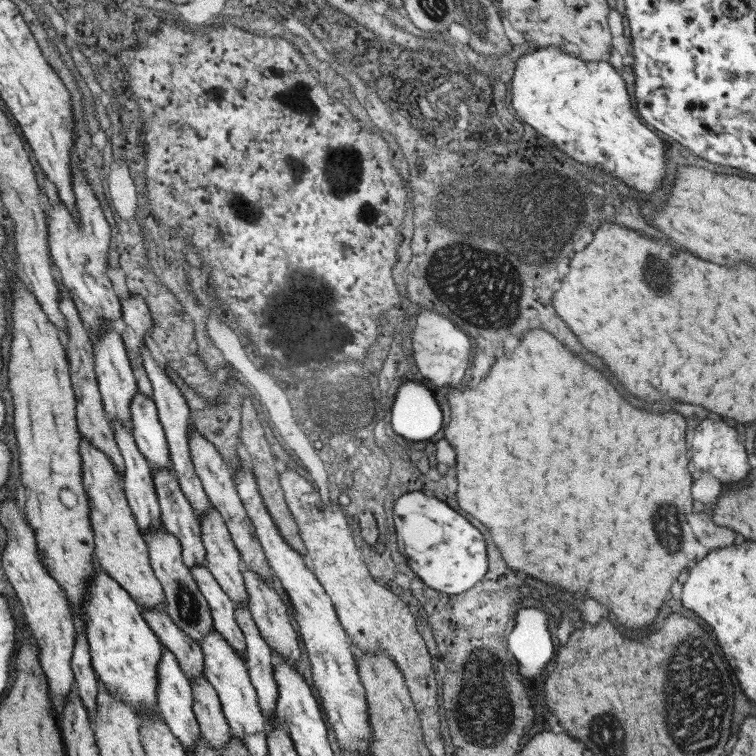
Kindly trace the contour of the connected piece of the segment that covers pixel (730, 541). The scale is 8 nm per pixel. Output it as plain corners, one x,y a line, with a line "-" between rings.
707,513
690,514
688,520
692,522
694,528
698,528
698,530
694,530
694,534
700,540
700,544
704,544
708,550
716,550
736,544
737,532
725,526
718,526
711,515

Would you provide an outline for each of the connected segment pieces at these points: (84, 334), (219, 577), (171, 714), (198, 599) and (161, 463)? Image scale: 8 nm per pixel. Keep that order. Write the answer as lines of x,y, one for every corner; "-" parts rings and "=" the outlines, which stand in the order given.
57,273
56,285
60,287
60,313
62,313
64,319
66,319
67,334
69,335
68,362
71,383
73,391
75,392
75,415
79,433
82,437
86,437
98,450
104,451
104,454
107,454
108,458
111,458
112,464
114,464
116,470
119,472
119,477
122,482
125,465
124,459
115,441
115,435
113,434
110,421
107,419
101,392
99,391
99,384
94,368
94,344
92,334
90,334
88,328
82,324
82,320
80,320
80,316
78,312
76,312
74,301
72,301
71,295
63,286
63,282
=
209,506
207,513
200,519
201,539
206,549
205,567
213,574
214,579
222,590
231,598
235,608
238,605
246,605
248,607
249,596
244,586
244,562
241,559
240,551
235,547
231,534
227,529
223,516
213,507
=
162,649
160,660
157,664
157,710
164,717
172,734
183,744
186,752
193,751
201,734
199,722
193,711
193,694
191,682
180,668
174,654
168,649
=
163,524
147,535
143,534
143,537
149,548
149,561
152,570
164,589
164,609
180,627
180,630
188,633
188,636
191,636
199,644
201,638
207,635
210,629
214,629
213,618
208,601
196,585
191,570
184,564
180,541
170,534
=
138,390
129,405
132,418
131,434
140,452
147,458
152,472
158,469
170,469
168,443
159,422
153,397
146,396

